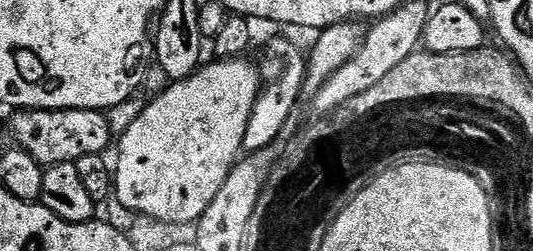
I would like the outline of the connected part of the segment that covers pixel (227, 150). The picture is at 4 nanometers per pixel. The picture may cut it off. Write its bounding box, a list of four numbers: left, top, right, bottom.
[115,57,263,224]

